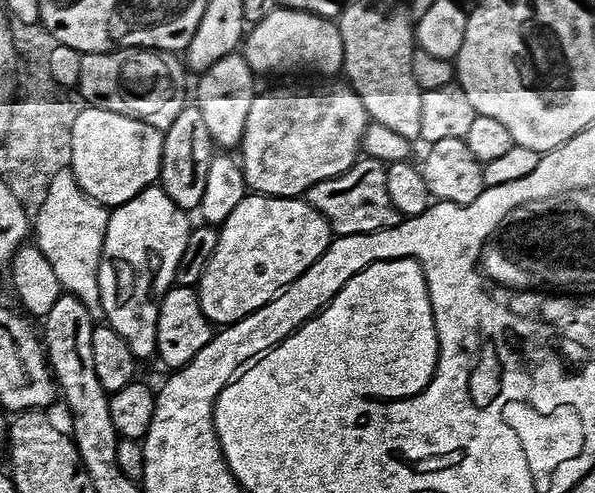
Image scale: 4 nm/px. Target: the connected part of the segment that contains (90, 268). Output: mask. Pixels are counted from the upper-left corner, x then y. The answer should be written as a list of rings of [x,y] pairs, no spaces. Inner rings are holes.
[[[67,167],[53,177],[53,182],[49,182],[49,194],[45,194],[45,202],[41,202],[41,206],[33,216],[33,242],[39,247],[41,254],[45,254],[49,266],[53,266],[57,282],[61,282],[66,295],[77,298],[77,302],[81,302],[81,306],[85,306],[85,310],[93,314],[102,313],[98,268],[101,262],[102,244],[105,242],[108,215],[108,209],[104,205],[98,204],[79,189],[77,178],[71,173],[70,167]]]

